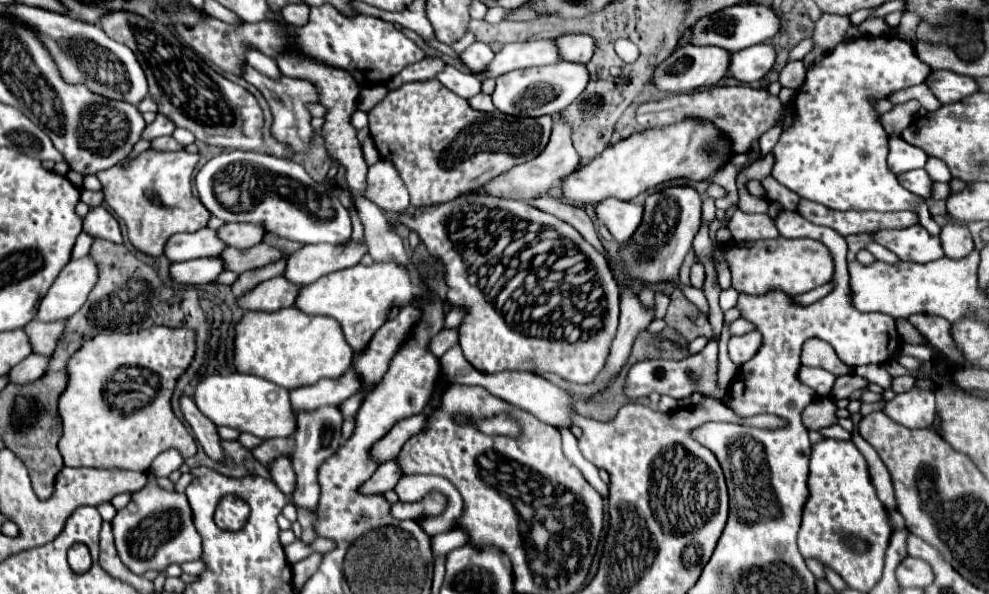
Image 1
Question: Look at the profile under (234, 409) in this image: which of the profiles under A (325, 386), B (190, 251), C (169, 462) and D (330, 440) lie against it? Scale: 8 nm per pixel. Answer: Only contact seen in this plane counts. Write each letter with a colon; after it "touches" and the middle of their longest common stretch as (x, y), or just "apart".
A: touches (290, 402)
B: apart
C: apart
D: touches (296, 423)

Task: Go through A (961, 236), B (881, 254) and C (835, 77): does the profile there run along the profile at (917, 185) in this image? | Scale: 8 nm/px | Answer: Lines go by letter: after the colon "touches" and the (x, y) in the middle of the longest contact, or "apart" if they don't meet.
A: apart
B: apart
C: touches (910, 190)

